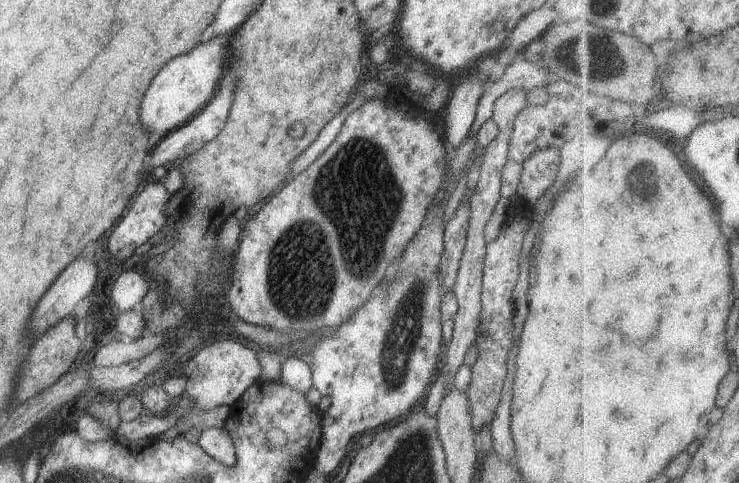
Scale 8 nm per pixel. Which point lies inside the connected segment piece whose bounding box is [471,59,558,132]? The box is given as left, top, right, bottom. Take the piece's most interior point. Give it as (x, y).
(524, 75)

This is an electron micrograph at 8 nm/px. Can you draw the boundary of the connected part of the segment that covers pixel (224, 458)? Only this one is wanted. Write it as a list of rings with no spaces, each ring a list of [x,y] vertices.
[[[226,427],[203,430],[198,438],[198,446],[218,462],[234,466],[236,462],[235,446]]]

